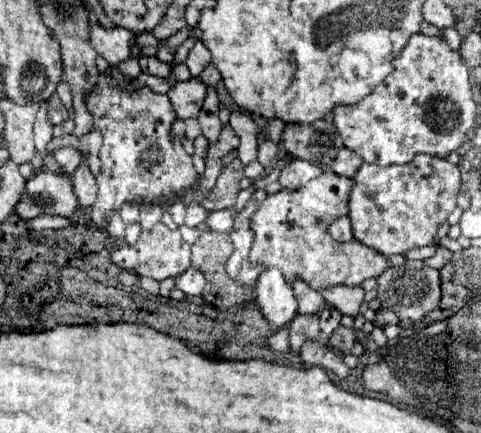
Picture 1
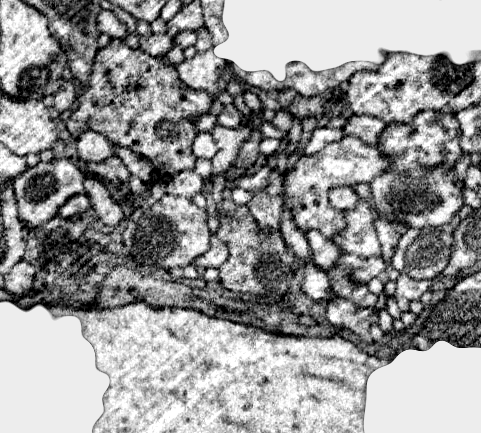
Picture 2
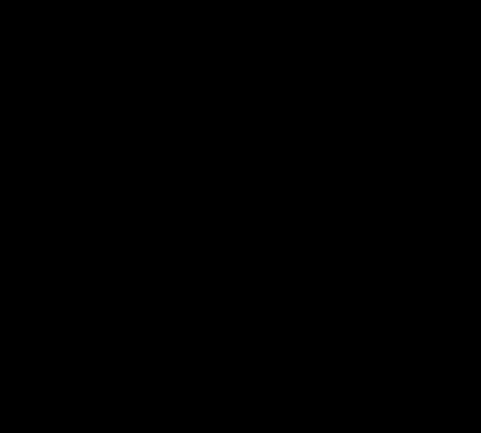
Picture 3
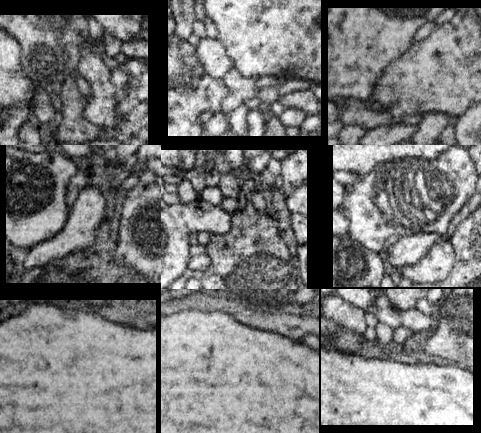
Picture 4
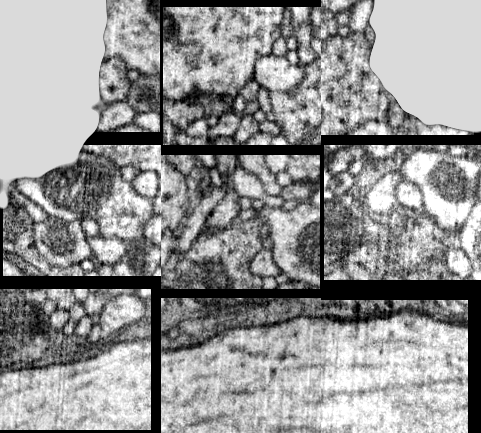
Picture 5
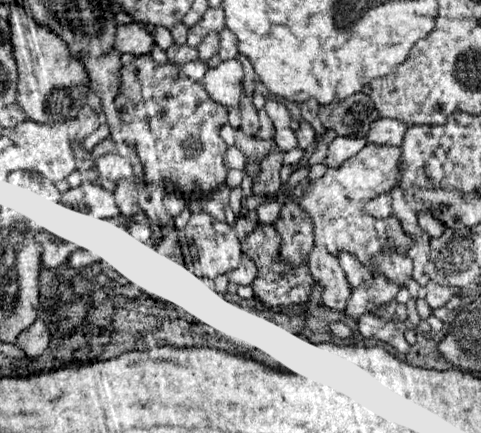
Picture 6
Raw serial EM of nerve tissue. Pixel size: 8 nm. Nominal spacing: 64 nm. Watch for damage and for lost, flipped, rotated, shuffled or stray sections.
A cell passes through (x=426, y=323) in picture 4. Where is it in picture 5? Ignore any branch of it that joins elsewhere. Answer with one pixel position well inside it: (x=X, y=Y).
(x=57, y=320)

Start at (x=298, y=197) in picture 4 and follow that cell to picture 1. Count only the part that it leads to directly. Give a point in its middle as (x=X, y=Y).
(x=341, y=230)

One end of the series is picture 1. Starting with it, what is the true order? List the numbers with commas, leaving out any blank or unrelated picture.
1, 6, 2, 5, 4

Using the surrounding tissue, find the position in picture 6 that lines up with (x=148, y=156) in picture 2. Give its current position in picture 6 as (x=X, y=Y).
(x=175, y=172)

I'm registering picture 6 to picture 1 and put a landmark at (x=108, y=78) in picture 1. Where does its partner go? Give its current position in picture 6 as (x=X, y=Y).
(x=139, y=75)

